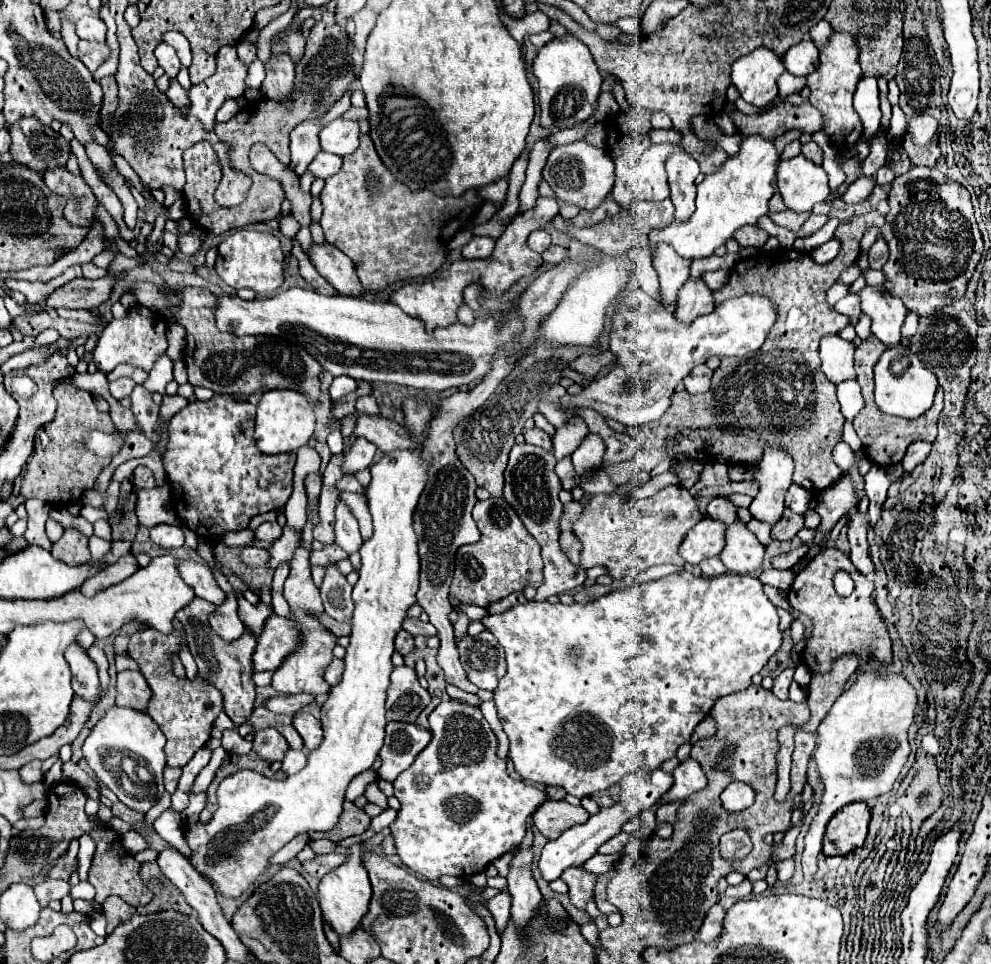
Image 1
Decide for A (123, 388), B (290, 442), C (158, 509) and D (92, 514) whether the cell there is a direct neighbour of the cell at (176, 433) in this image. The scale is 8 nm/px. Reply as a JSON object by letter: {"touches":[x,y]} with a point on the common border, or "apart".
{"A":"apart","B":{"touches":[255,441]},"C":{"touches":[177,515]},"D":"apart"}

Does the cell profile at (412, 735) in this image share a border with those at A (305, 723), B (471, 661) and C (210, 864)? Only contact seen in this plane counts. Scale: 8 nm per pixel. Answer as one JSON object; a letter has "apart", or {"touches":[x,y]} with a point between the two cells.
{"A":"apart","B":"apart","C":{"touches":[383,739]}}

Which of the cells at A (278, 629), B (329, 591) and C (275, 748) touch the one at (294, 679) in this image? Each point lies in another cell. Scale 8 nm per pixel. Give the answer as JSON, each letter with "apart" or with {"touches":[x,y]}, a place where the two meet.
{"A":{"touches":[295,647]},"B":{"touches":[321,599]},"C":"apart"}

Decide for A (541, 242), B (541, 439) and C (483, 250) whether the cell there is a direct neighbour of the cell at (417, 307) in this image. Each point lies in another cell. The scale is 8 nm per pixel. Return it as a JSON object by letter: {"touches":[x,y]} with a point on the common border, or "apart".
{"A":{"touches":[527,242]},"B":"apart","C":{"touches":[483,258]}}

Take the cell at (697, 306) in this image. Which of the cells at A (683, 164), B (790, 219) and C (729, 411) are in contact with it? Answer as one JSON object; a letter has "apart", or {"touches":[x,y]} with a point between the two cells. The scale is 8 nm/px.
{"A":"apart","B":"apart","C":{"touches":[713,298]}}

